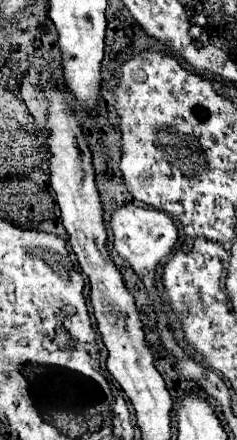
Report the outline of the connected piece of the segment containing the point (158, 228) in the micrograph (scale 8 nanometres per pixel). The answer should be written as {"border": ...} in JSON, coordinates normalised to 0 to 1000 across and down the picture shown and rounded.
{"border":[[[519,468],[519,473],[485,477],[485,486],[468,495],[468,514],[477,514],[477,536],[485,536],[485,568],[595,627],[603,645],[620,650],[620,664],[637,664],[637,673],[654,673],[662,668],[654,609],[696,582],[722,577],[722,568],[755,541],[747,514],[730,509],[730,500],[713,491],[696,491],[696,482],[654,482],[637,473],[578,473],[578,468]]]}

